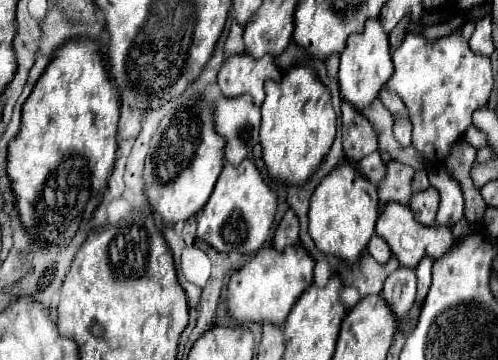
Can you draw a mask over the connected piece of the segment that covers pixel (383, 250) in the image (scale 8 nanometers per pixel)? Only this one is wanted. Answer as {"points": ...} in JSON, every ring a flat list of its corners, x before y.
{"points":[[374,235,374,237,370,239,370,243,368,243,368,253,370,253,378,263,386,263,386,261,392,257,388,243,386,243,382,237,378,237,378,235]]}

